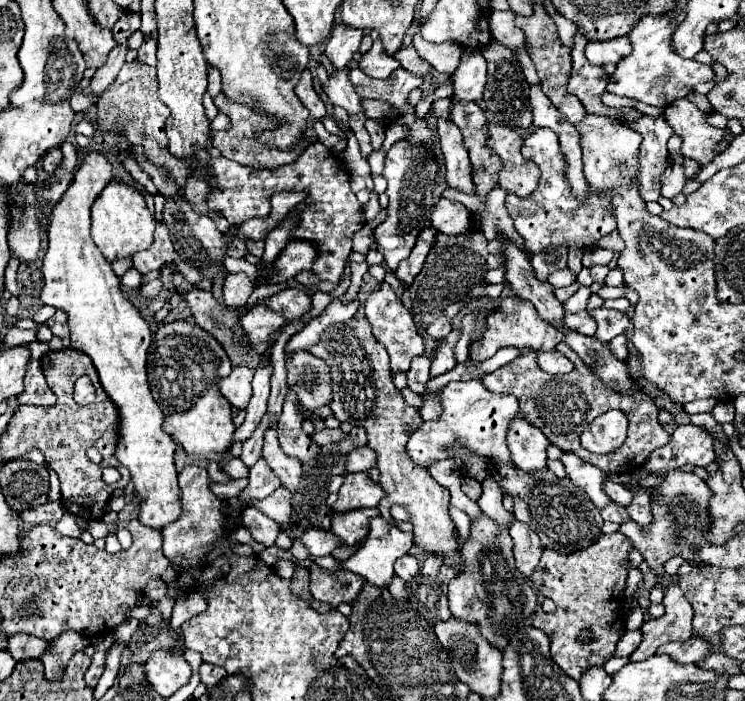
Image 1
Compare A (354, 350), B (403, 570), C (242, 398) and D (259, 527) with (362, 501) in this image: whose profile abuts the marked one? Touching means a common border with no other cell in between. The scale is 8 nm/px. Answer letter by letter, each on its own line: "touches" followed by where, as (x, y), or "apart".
A: touches (384, 496)
B: apart
C: apart
D: apart

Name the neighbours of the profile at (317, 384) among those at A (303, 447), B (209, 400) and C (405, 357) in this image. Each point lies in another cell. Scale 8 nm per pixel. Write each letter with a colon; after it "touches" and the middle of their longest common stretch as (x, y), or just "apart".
A: touches (295, 395)
B: apart
C: apart

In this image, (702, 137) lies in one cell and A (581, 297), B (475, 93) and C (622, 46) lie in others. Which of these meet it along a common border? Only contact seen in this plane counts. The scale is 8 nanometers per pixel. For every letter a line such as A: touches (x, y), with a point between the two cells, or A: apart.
A: apart
B: apart
C: apart

